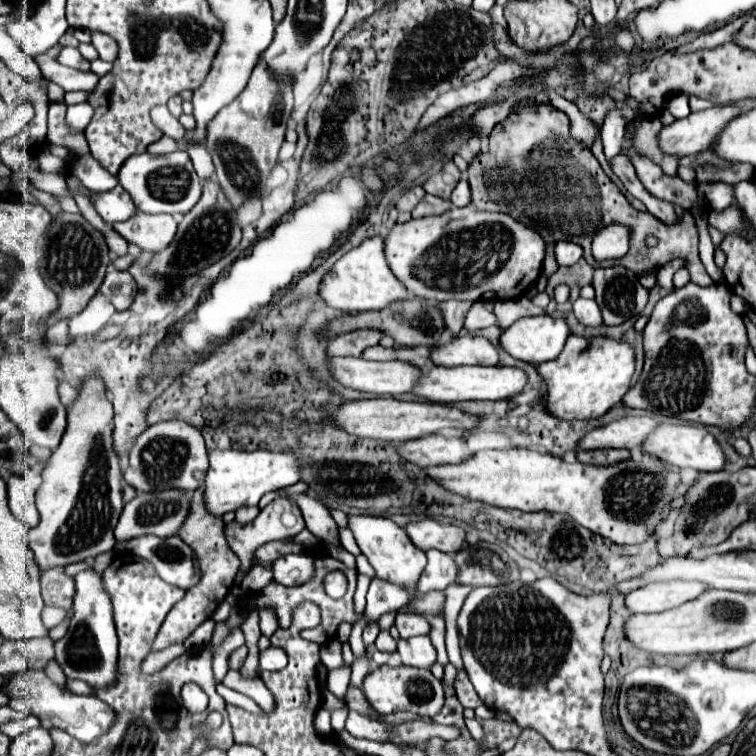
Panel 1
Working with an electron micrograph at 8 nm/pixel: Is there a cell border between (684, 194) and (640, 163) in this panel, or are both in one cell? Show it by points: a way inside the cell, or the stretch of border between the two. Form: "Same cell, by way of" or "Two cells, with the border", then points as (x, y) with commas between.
Same cell, by way of (685, 190), (651, 188)

